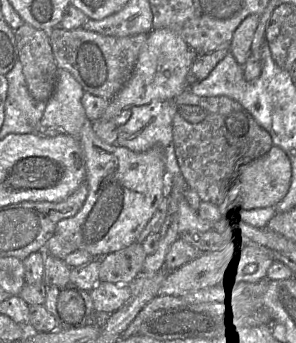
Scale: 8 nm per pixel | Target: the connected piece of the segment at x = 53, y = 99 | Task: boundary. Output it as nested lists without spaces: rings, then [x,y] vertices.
[[[58,69],[55,90],[46,101],[40,127],[60,127],[66,134],[79,139],[82,126],[88,120],[81,102],[84,93],[72,74]]]

